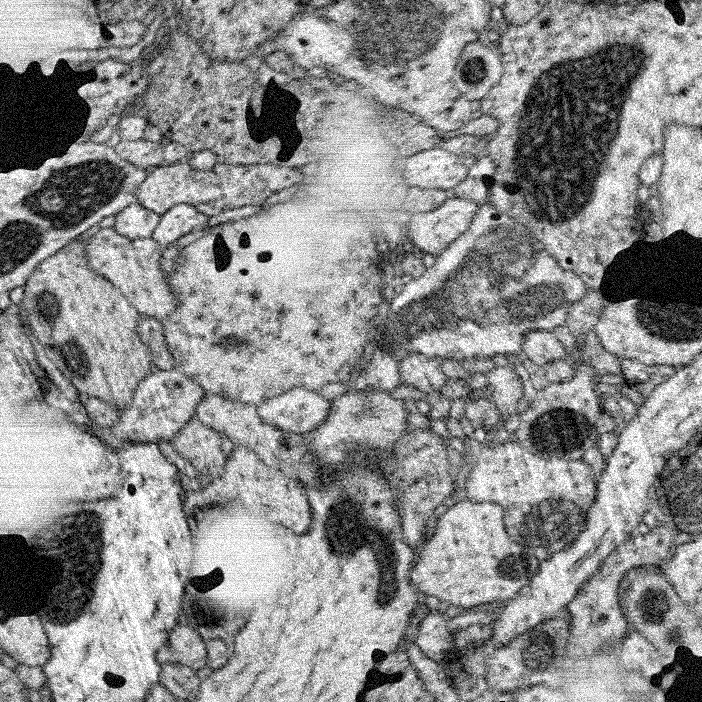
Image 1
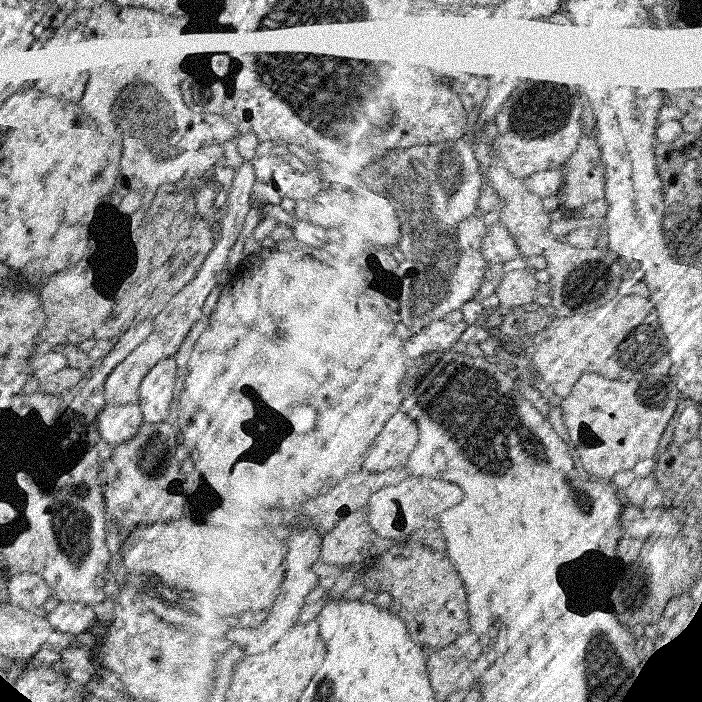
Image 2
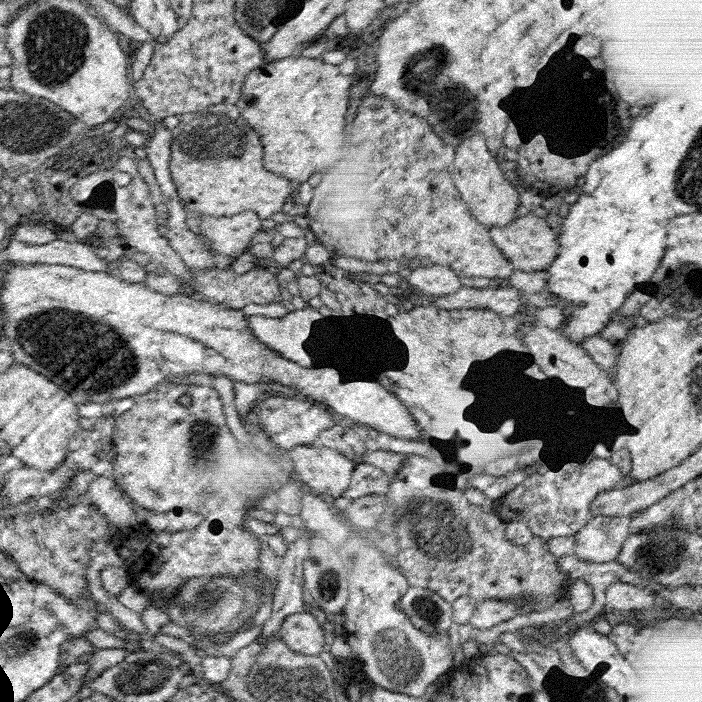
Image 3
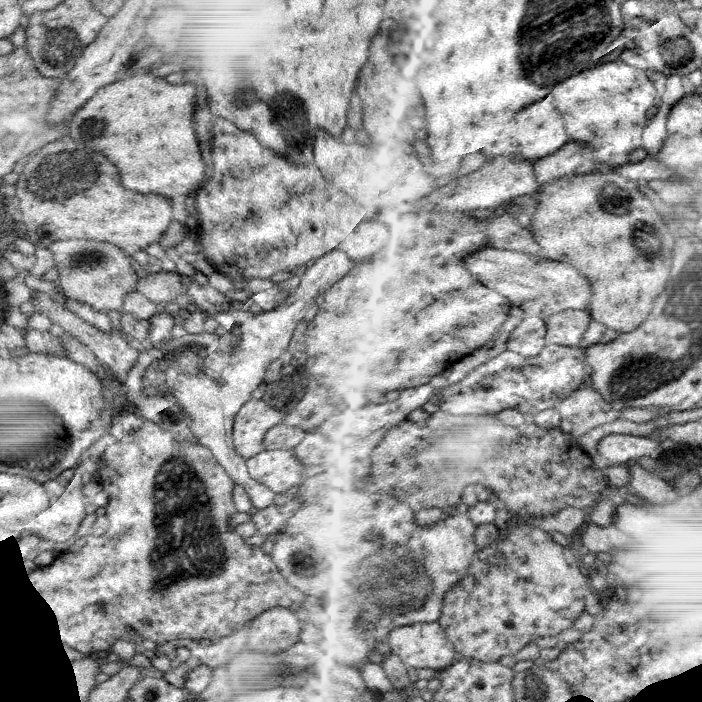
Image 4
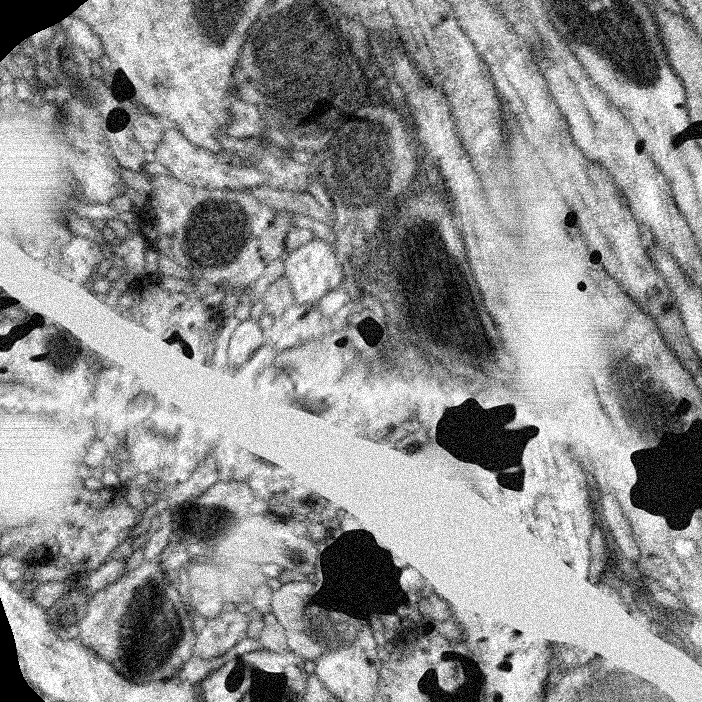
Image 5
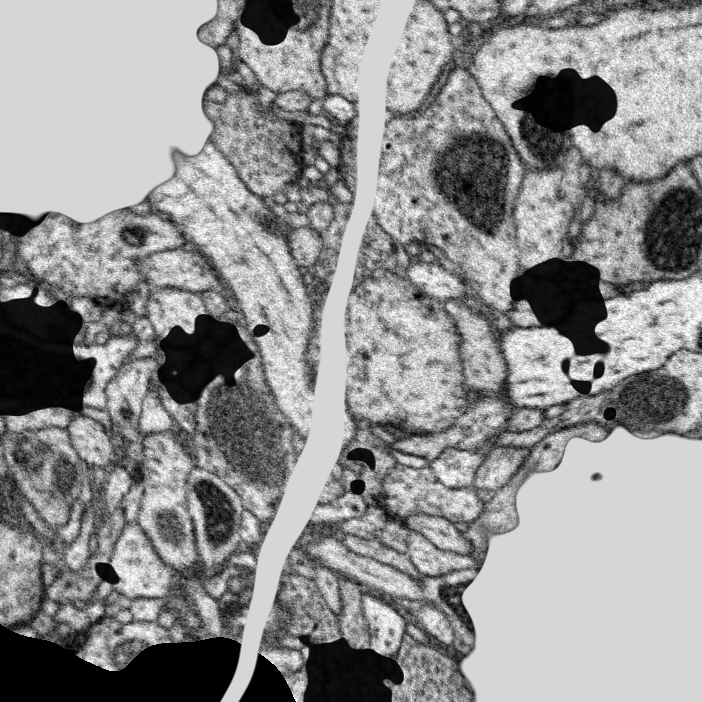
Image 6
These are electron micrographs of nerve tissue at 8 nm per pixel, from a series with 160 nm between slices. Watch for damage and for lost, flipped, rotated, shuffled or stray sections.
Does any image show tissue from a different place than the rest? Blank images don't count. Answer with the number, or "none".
5

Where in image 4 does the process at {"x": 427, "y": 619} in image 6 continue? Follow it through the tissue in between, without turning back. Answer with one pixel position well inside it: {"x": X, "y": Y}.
{"x": 617, "y": 448}

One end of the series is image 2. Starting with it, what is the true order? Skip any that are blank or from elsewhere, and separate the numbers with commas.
2, 1, 4, 3, 6

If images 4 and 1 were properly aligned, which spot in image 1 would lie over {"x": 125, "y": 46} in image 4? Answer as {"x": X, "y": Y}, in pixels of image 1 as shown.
{"x": 475, "y": 641}

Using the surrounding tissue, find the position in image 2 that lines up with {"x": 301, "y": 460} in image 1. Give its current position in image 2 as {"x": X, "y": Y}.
{"x": 438, "y": 457}

